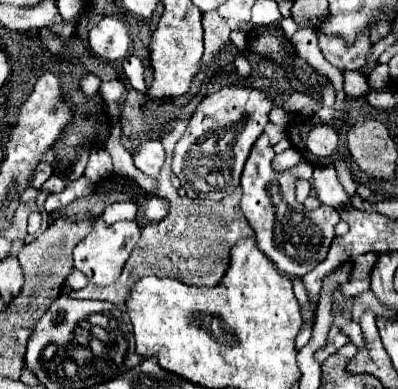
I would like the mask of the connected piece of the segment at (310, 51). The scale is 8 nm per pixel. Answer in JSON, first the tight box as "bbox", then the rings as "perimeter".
{"bbox":[291,29,346,111],"perimeter":[[[299,29],[293,37],[291,37],[291,43],[297,51],[299,57],[303,57],[317,73],[325,75],[333,85],[335,85],[336,102],[335,109],[342,111],[346,102],[346,94],[343,90],[343,71],[333,67],[321,53],[319,49],[319,39],[317,39],[317,33],[315,29]]]}

